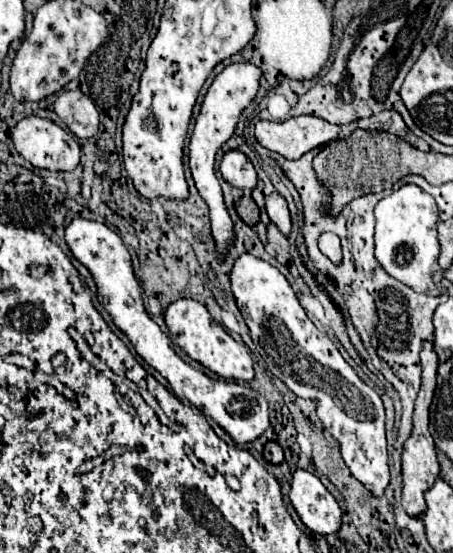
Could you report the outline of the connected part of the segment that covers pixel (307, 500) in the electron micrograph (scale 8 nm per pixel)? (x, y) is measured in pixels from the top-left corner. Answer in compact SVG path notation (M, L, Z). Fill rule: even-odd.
M297 469L289 499L309 531L317 535L331 535L341 529L343 511L317 475Z

